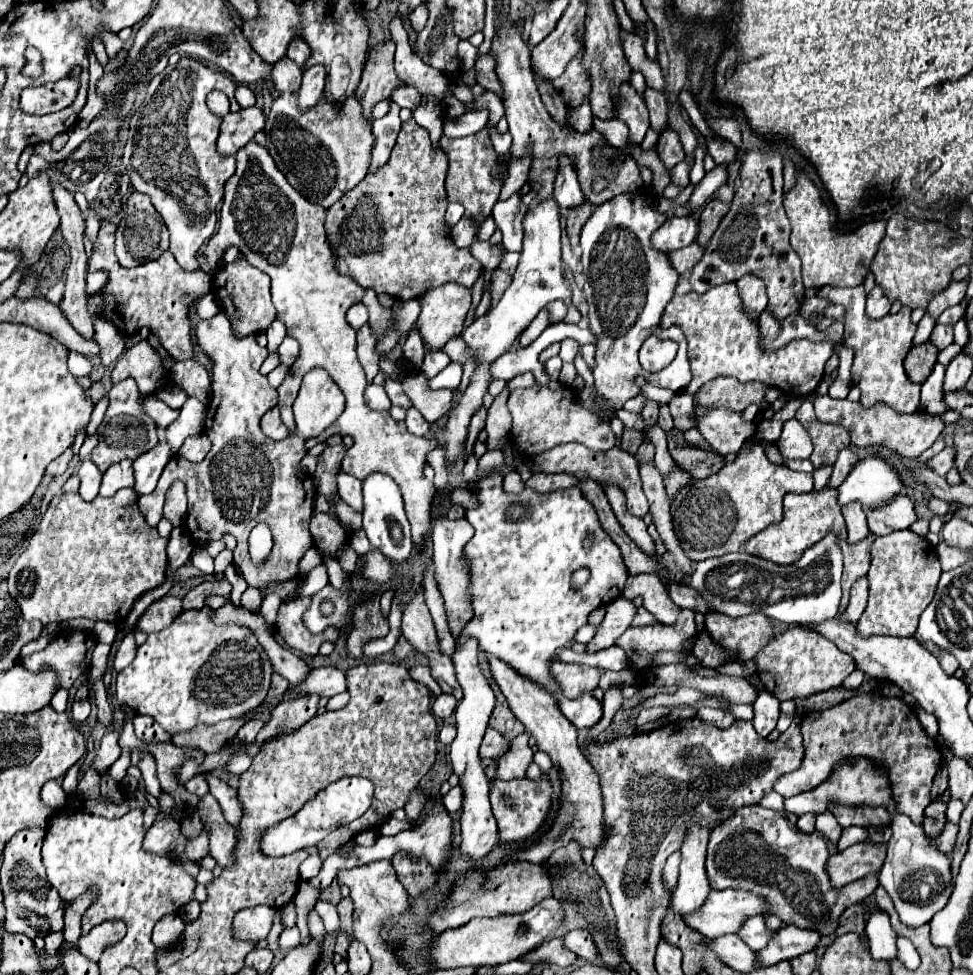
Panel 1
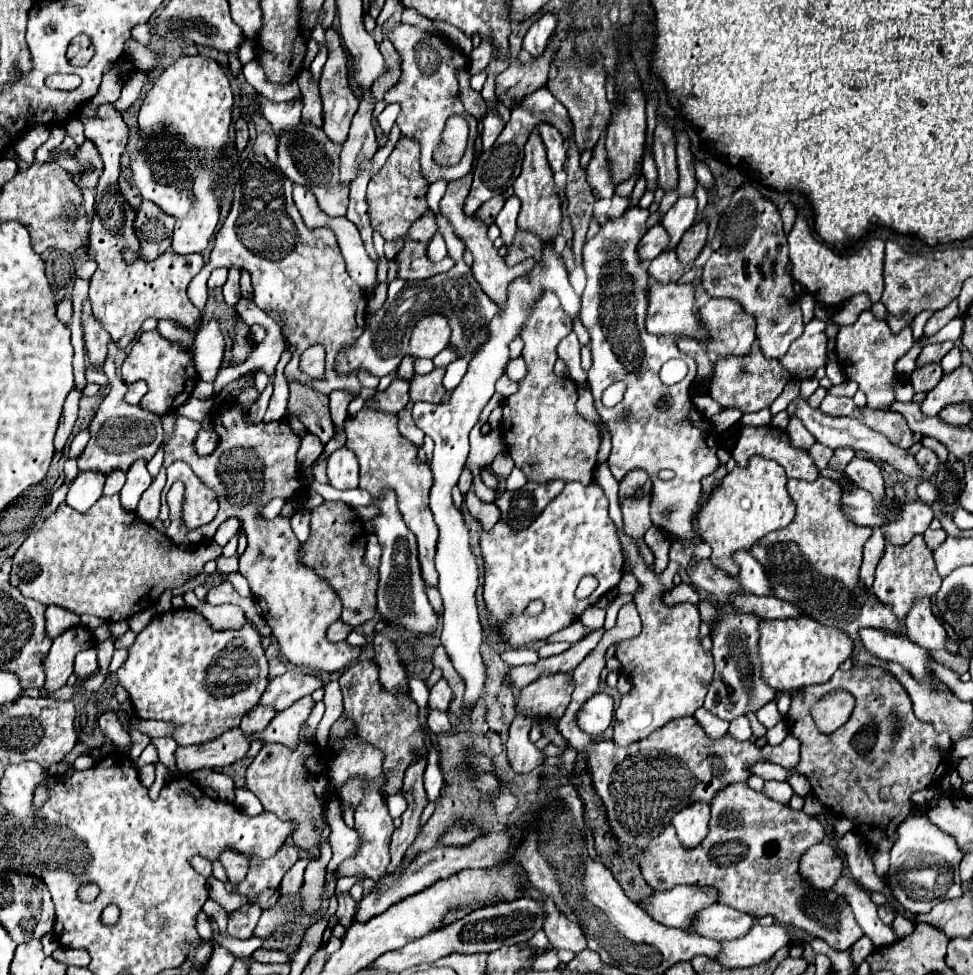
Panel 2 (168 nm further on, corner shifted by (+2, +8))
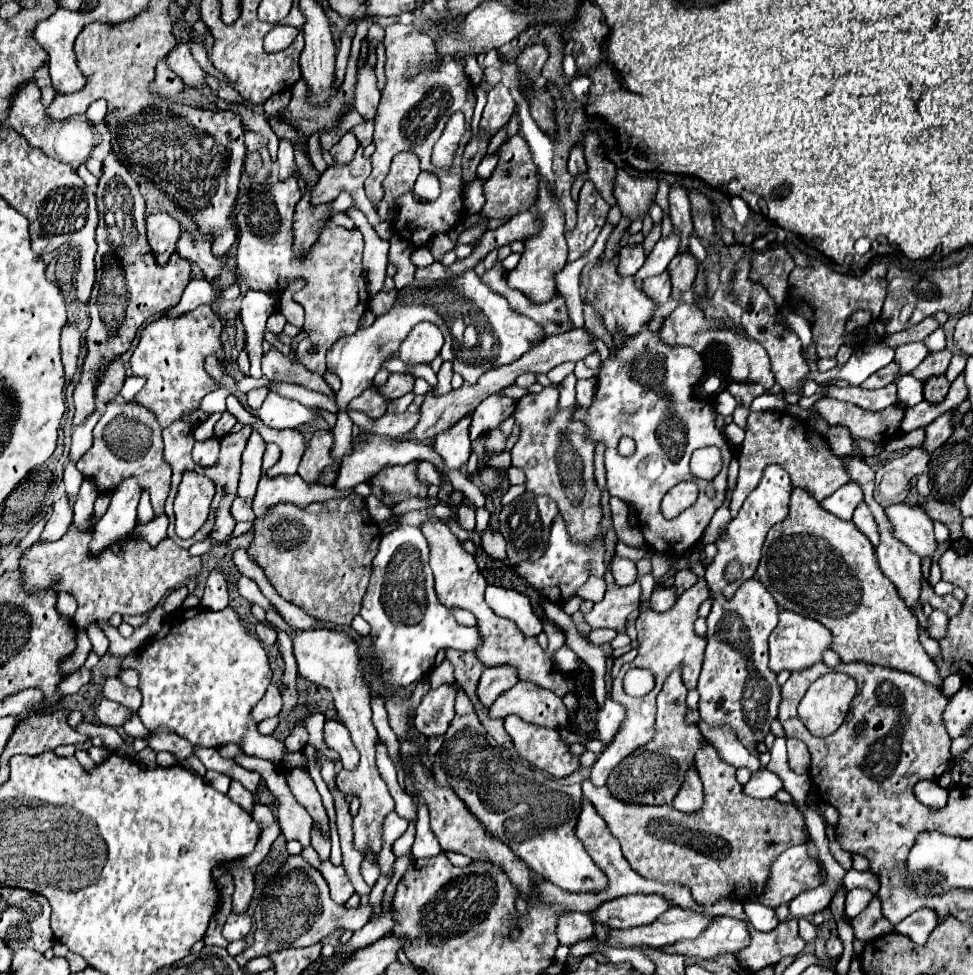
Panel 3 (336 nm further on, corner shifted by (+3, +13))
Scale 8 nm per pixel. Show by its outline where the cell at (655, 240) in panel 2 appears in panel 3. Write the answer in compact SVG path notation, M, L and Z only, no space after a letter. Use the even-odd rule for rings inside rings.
M642 242L640 244L628 244L628 246L622 246L620 248L620 266L618 266L618 272L622 276L634 276L642 264L646 260L646 254L644 254L644 246Z

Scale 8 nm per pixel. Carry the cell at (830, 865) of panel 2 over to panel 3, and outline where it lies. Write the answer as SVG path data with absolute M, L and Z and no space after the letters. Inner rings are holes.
M792 846L782 852L772 864L772 876L768 878L766 890L750 900L766 904L770 908L788 904L798 894L816 888L822 882L820 874L822 868L816 860L808 856L808 846Z

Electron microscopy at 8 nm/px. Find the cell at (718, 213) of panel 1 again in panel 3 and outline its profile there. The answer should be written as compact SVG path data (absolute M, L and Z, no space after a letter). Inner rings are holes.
M690 250L676 254L676 258L668 264L668 272L672 278L672 296L678 298L680 292L686 292L692 288L698 264L700 264L698 258Z

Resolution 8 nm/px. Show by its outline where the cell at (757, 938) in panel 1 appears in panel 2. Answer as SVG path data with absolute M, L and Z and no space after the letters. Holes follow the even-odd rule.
M713 903L705 907L701 913L697 913L697 917L693 917L689 931L701 937L727 941L733 937L743 937L753 923L755 919L749 917L747 913L729 909L727 905Z

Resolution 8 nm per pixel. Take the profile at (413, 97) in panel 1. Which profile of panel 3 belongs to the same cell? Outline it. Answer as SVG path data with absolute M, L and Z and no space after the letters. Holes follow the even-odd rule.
M364 60L364 64L358 64L358 76L354 84L354 106L366 120L372 120L378 108L378 100L380 92L374 66L368 60Z

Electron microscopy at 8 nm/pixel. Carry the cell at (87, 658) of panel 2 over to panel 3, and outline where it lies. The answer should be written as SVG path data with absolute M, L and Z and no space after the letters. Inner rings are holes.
M88 624L86 632L88 632L88 636L90 636L92 650L94 650L98 656L104 656L104 654L108 652L108 638L104 636L104 632L100 632L96 624Z

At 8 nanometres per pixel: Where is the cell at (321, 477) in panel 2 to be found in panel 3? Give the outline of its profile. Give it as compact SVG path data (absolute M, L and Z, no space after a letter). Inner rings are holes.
M318 430L308 442L306 454L298 467L298 474L304 478L304 482L316 480L320 470L330 464L330 446L332 446L332 432L330 430Z

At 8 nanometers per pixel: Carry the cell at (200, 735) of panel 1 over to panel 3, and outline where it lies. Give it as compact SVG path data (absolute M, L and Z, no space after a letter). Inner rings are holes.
M100 700L98 706L96 706L96 718L102 722L102 724L108 724L108 726L114 726L114 728L120 728L124 726L132 716L132 710L122 706L122 704L116 704L112 700Z

